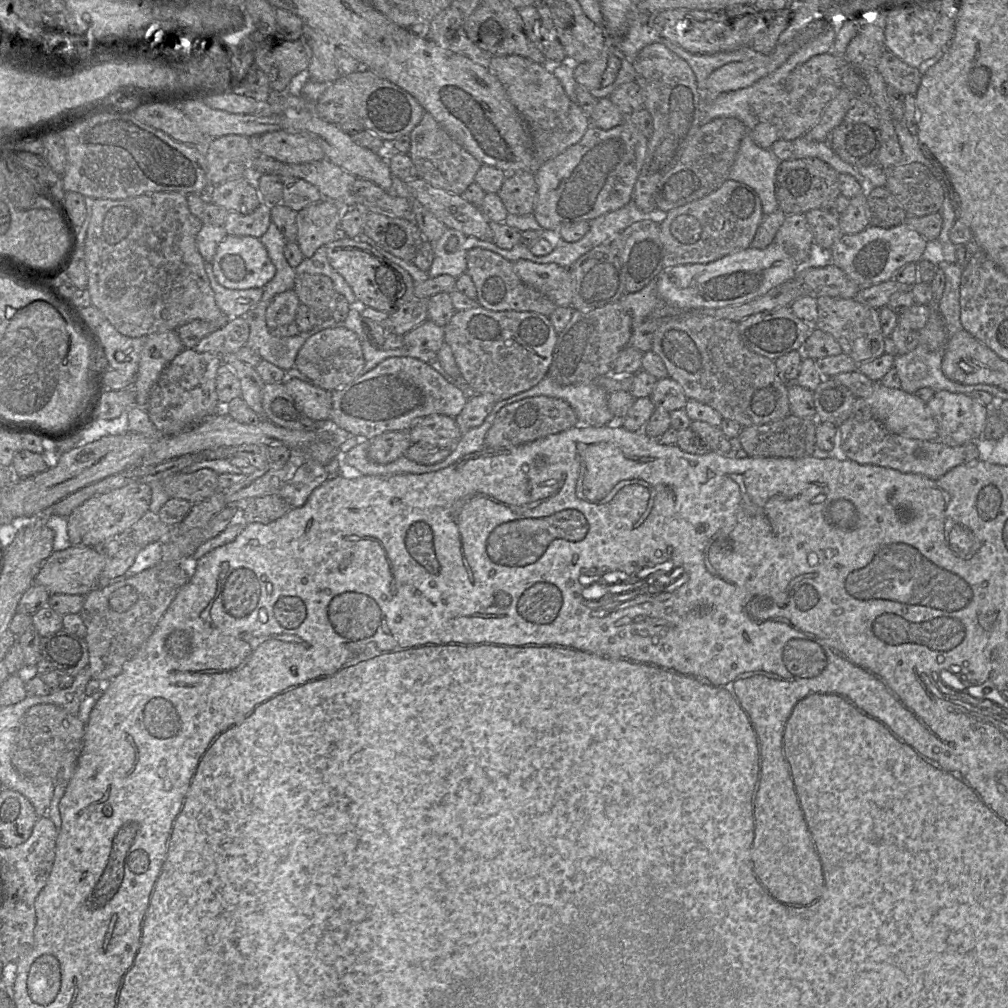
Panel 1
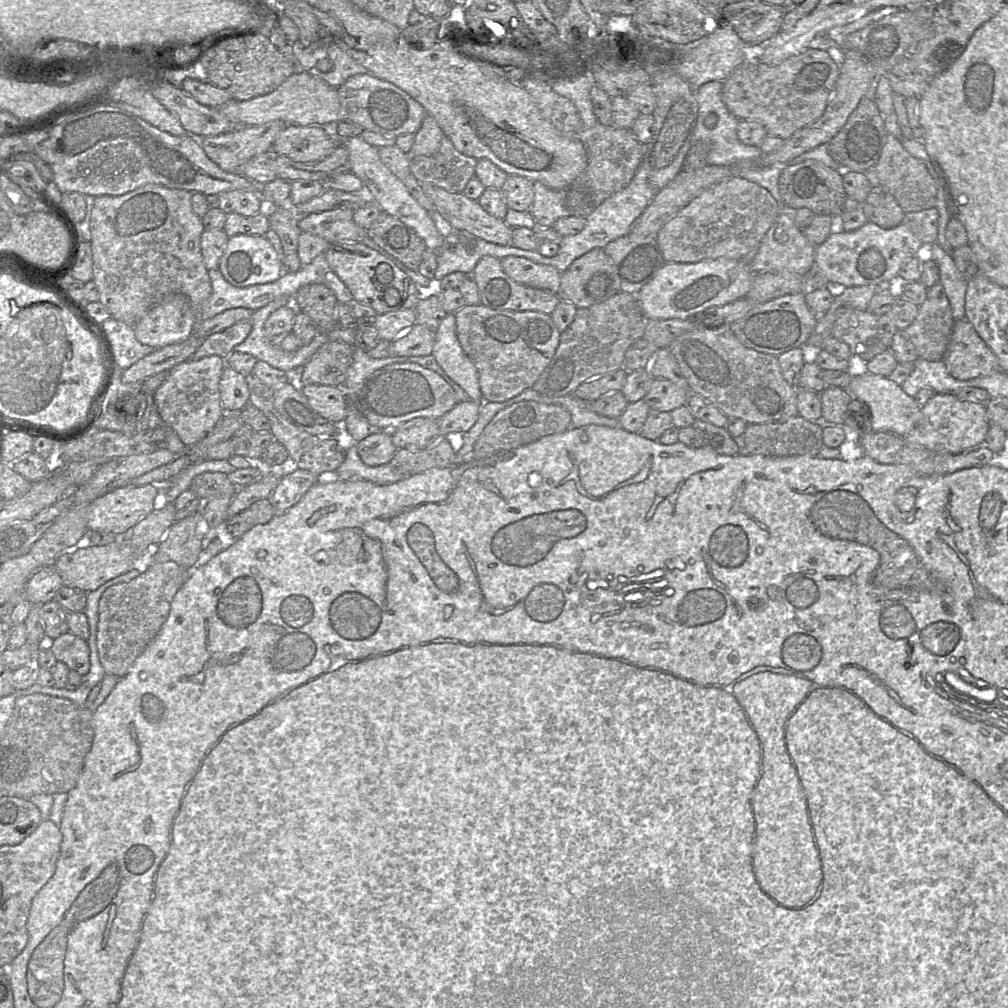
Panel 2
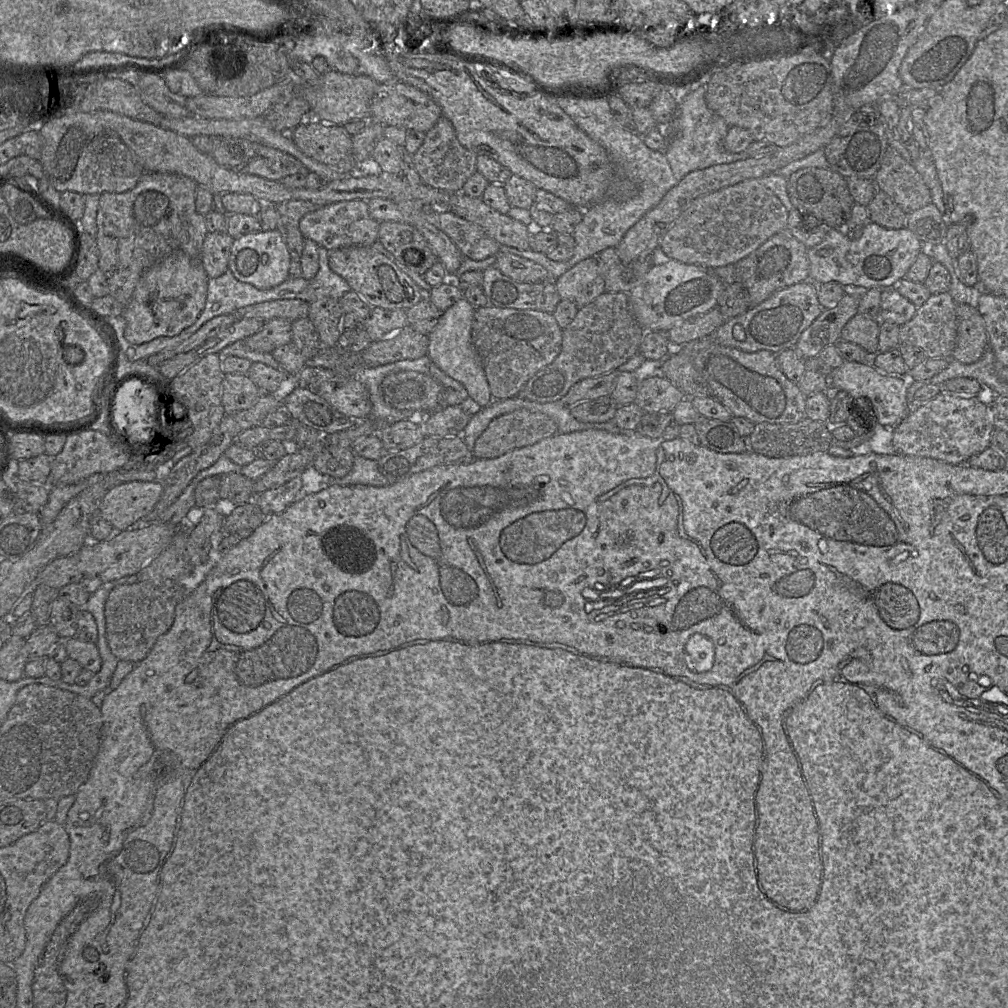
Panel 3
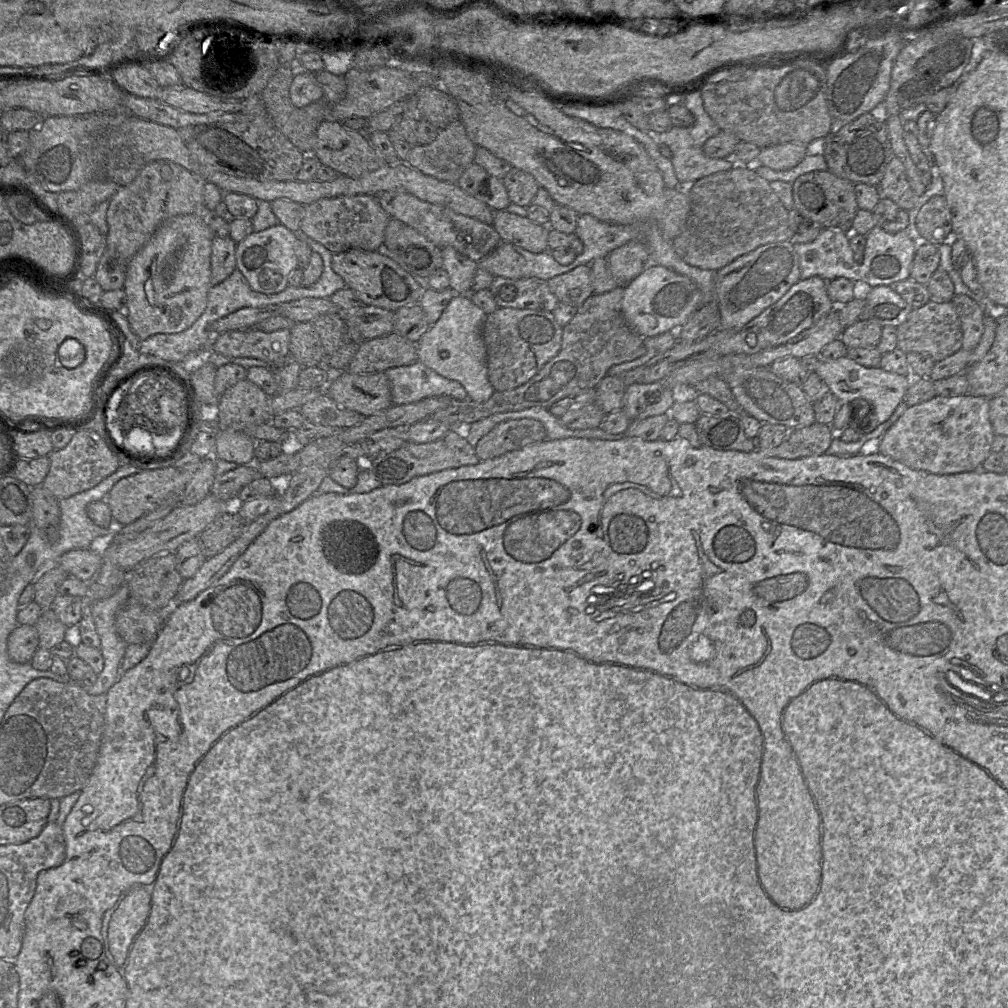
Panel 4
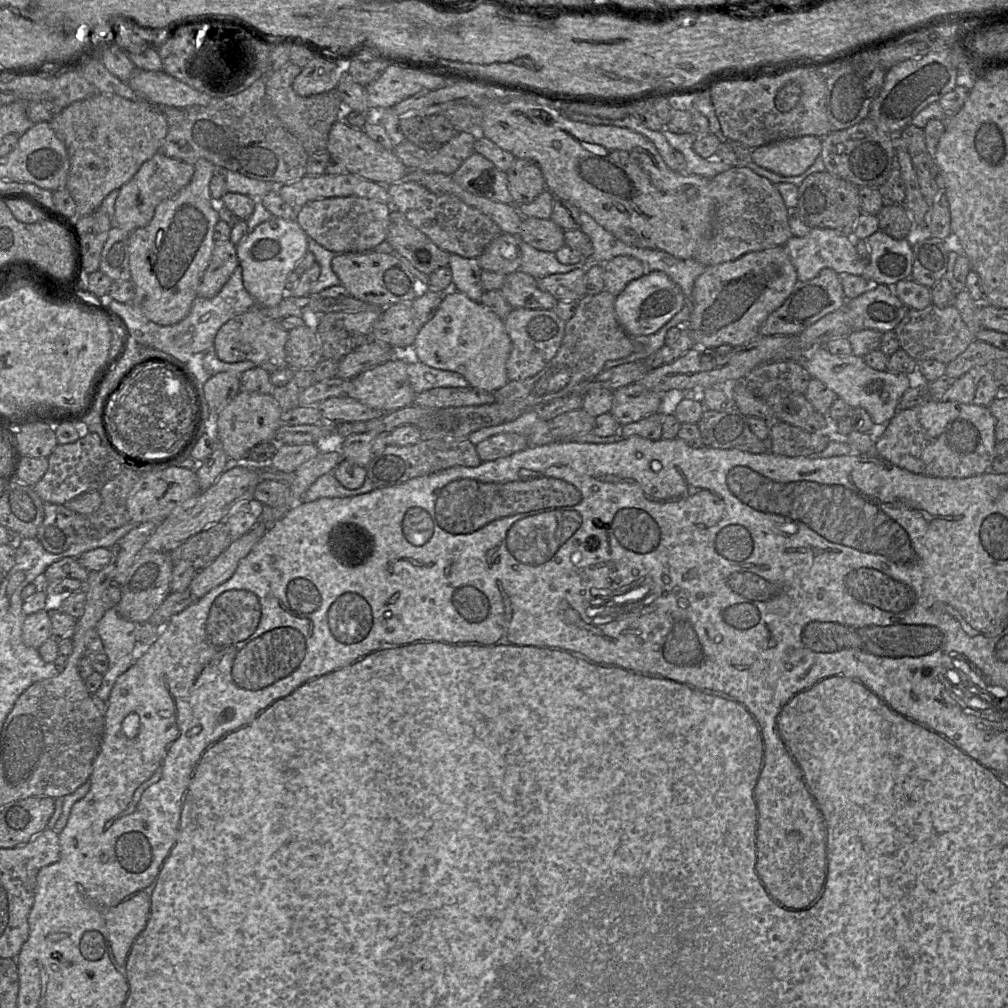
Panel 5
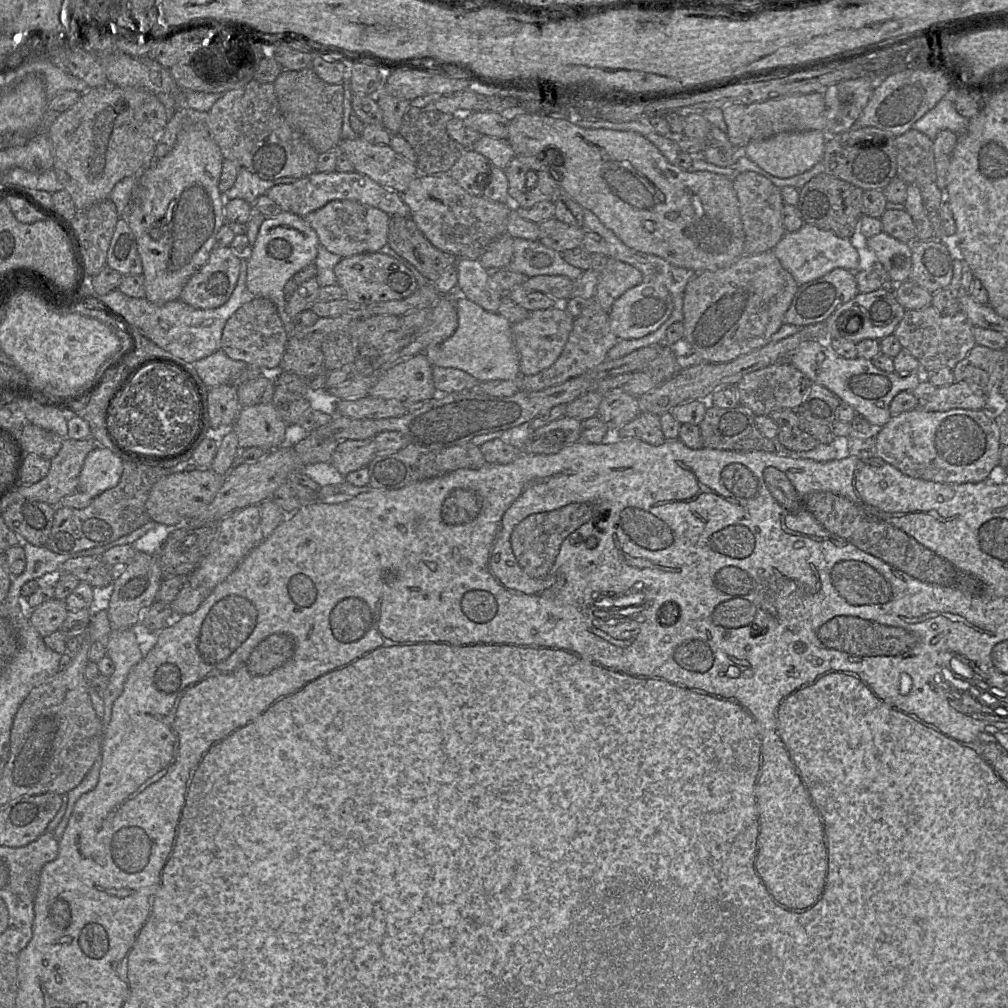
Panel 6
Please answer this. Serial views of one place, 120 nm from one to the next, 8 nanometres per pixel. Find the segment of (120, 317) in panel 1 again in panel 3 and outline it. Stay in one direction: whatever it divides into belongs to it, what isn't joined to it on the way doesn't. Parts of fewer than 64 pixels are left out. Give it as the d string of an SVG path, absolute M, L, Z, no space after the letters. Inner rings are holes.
M154 172L123 193L100 194L96 216L98 268L105 274L109 295L126 306L142 274L164 257L180 251L199 258L208 234L204 215L196 211L198 184L191 178Z

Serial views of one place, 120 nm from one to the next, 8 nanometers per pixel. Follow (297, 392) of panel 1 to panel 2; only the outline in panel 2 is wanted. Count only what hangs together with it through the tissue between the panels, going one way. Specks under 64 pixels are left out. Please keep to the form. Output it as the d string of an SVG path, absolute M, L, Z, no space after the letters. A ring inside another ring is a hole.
M311 384L301 387L309 404L324 418L333 423L345 420L347 399L341 387Z

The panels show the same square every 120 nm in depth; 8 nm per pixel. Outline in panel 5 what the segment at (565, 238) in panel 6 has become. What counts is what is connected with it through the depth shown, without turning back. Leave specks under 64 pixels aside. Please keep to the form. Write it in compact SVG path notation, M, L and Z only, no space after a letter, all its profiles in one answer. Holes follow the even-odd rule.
M523 218L518 238L536 250L544 252L555 253L565 245L564 231L551 219Z

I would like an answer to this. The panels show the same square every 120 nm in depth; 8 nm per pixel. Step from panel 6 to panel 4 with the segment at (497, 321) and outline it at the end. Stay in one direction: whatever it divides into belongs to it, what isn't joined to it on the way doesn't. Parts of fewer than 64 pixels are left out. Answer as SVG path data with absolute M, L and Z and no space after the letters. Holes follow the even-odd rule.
M456 294L441 317L428 329L417 344L418 360L441 376L459 382L466 390L469 400L485 402L494 393L488 378L487 350L482 336L486 314L470 299L469 294Z

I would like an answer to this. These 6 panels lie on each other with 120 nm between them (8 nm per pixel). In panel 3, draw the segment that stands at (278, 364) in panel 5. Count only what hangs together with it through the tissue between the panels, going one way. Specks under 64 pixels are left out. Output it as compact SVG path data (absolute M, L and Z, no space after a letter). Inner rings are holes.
M285 318L268 320L257 333L244 341L253 351L272 353L276 348L292 342L292 321Z

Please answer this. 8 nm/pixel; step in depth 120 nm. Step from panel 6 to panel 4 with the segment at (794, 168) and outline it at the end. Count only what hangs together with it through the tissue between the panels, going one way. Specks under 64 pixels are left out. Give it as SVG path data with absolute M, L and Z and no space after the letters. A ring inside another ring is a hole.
M783 143L761 148L757 164L773 170L789 170L797 166L807 155L803 143Z

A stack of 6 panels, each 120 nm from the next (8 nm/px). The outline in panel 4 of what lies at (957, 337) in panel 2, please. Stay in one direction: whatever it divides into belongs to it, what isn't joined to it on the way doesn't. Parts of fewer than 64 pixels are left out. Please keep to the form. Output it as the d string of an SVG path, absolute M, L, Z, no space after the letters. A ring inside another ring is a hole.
M954 295L953 304L956 307L962 329L962 348L973 351L979 344L984 332L984 319L989 308L967 295Z

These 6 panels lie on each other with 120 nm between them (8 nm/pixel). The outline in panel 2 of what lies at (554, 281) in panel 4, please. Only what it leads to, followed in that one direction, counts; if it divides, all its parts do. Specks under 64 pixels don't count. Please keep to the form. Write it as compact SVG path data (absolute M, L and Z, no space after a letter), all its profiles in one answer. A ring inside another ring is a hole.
M594 248L575 259L561 273L560 289L557 294L561 300L571 302L578 309L601 303L620 291L620 278L613 260L603 248Z

